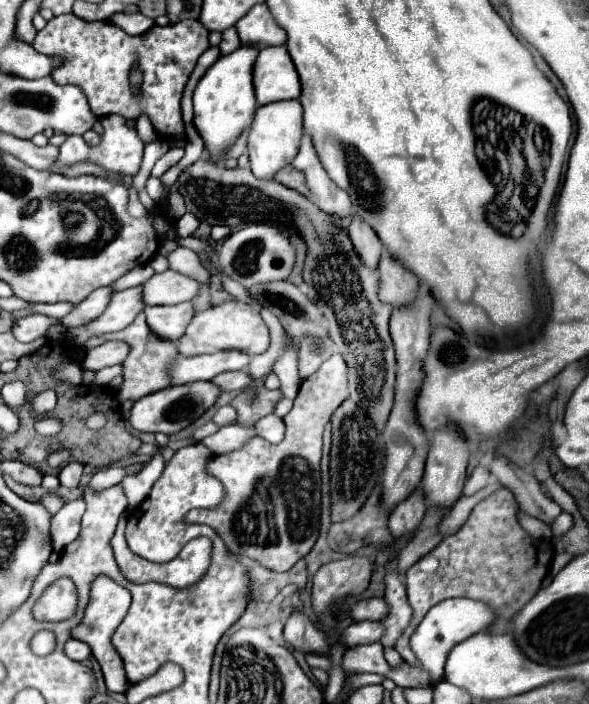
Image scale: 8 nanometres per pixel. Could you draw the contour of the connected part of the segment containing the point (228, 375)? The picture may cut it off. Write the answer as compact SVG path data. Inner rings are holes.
M238 370L238 372L222 372L212 382L216 382L216 386L220 386L222 390L244 390L246 386L250 386L252 378L246 370Z

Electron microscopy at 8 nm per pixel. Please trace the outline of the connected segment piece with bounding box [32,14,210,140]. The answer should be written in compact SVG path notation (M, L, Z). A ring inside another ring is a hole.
M72 14L52 18L46 28L36 34L32 46L46 56L62 58L62 64L52 70L52 78L56 84L80 86L98 118L106 114L120 114L136 120L140 114L146 114L156 134L164 140L186 134L180 108L182 92L200 54L210 48L208 30L198 20L182 20L168 26L154 24L142 36L128 36L110 22L88 24ZM134 62L138 62L142 72L142 96L136 96L128 82Z

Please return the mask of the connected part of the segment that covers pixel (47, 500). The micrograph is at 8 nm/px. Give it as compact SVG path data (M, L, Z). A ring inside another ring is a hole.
M46 492L42 498L40 498L40 504L50 512L50 516L54 516L64 505L62 499L52 492Z

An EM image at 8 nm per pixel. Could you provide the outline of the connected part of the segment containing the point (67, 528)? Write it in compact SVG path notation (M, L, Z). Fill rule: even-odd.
M74 500L80 502L80 506L64 506L50 522L50 540L52 540L52 552L62 552L66 544L74 542L80 534L80 520L86 510L84 500Z

